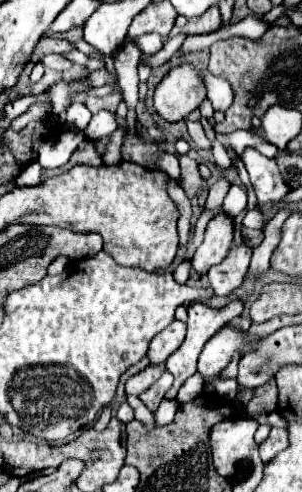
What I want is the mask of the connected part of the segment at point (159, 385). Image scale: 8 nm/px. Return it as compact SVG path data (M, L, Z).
M165 371L159 381L155 381L147 391L143 391L143 395L139 395L139 399L147 405L149 411L157 411L161 399L165 397L165 393L171 385L173 385L173 375L169 371Z

